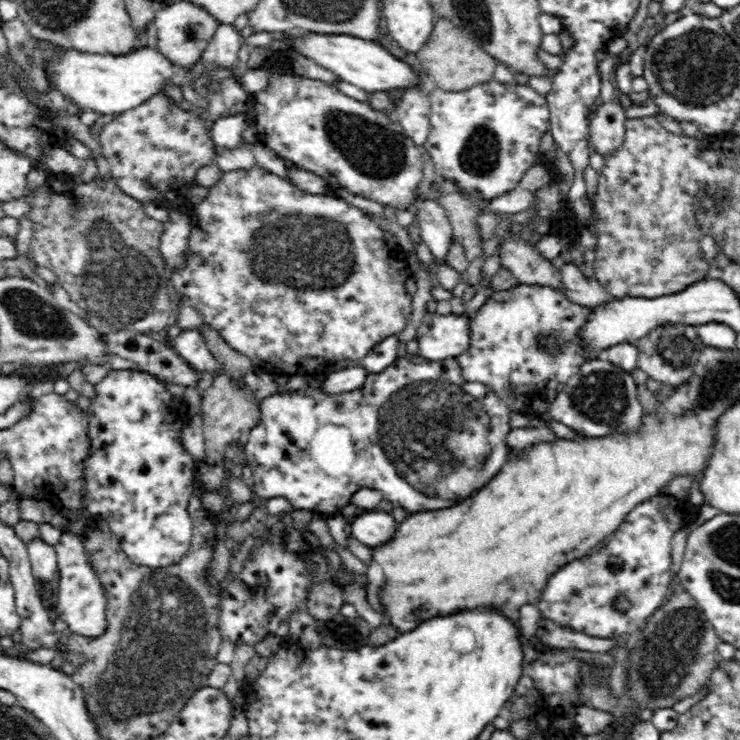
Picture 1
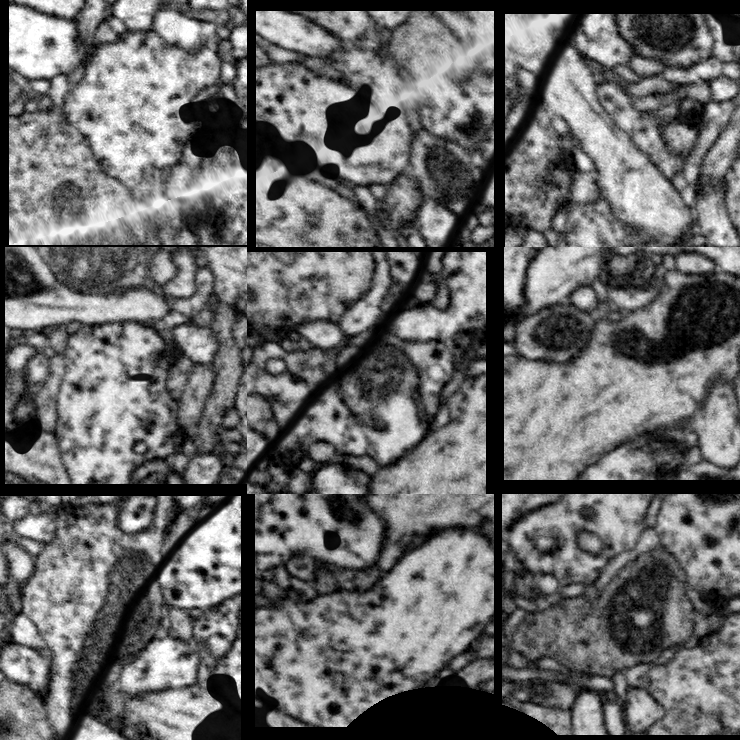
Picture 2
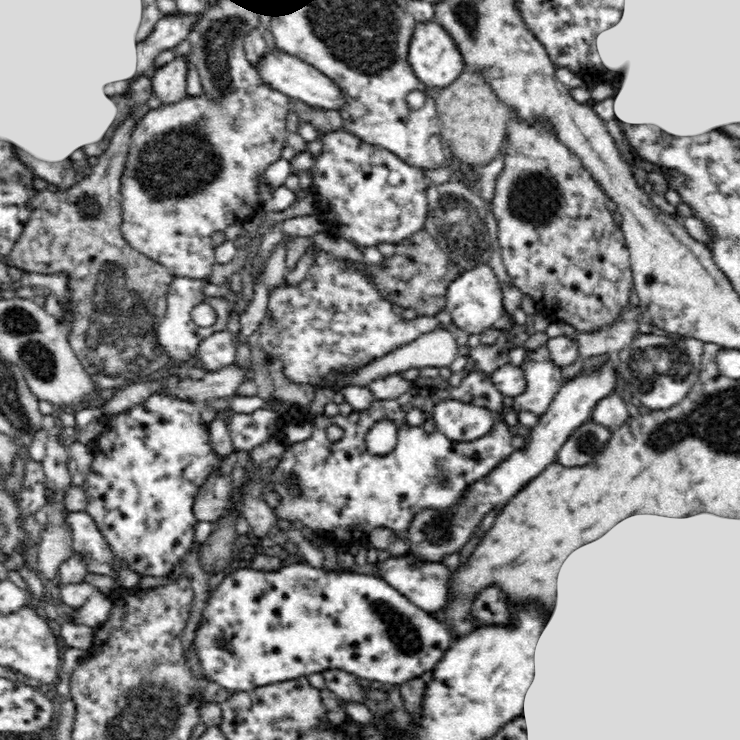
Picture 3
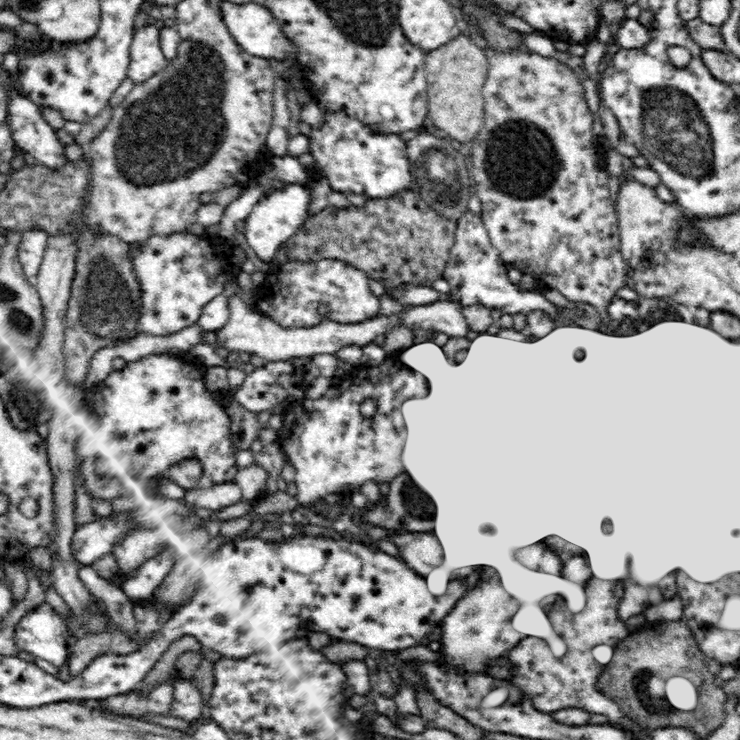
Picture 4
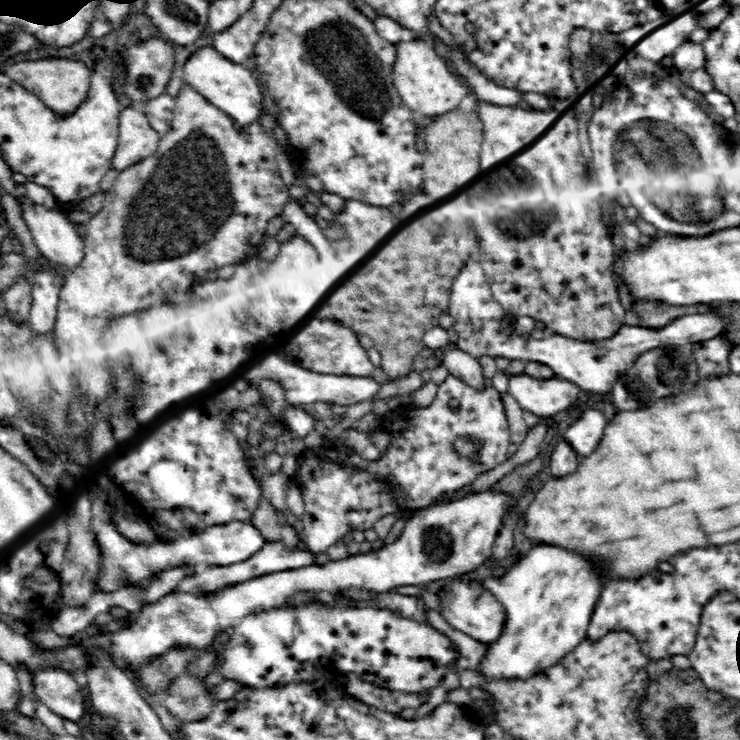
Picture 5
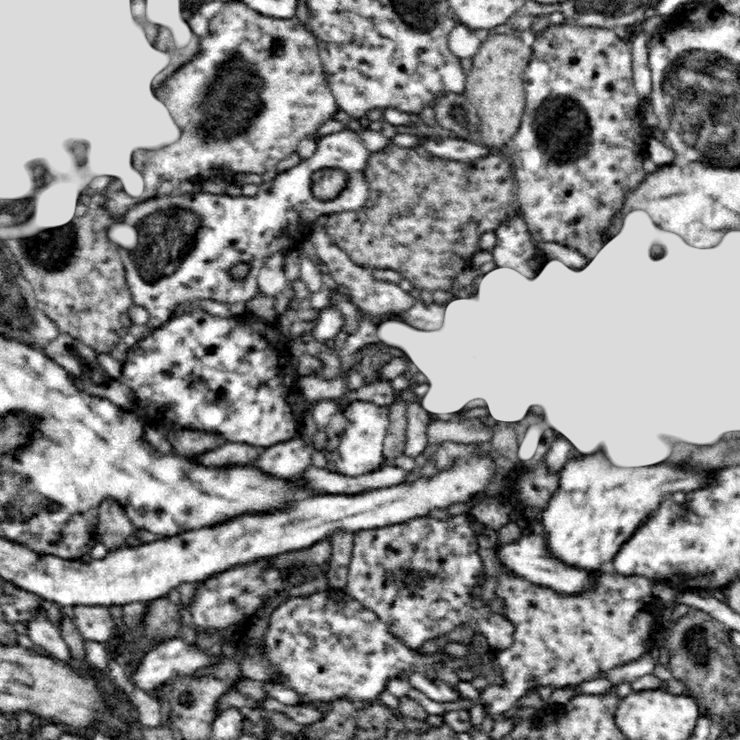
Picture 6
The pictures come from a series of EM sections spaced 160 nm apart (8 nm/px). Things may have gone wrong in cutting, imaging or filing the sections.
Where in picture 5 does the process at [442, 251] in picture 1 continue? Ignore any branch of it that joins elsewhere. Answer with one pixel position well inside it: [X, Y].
[479, 320]

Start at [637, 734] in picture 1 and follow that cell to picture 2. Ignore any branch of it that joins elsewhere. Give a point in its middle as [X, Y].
[642, 711]

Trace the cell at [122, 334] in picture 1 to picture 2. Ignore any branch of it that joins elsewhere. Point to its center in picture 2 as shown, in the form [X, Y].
[200, 345]

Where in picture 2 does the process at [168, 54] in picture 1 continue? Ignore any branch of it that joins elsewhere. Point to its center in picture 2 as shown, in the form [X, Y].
[140, 0]

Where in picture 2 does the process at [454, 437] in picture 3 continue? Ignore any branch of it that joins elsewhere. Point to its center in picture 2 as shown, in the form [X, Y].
[477, 274]

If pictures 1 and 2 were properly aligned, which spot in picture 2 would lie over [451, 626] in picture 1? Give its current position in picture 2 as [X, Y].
[421, 559]

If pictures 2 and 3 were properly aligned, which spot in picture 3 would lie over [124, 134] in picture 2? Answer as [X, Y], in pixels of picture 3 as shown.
[168, 203]

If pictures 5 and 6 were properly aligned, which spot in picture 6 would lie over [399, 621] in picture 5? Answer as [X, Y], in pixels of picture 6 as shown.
[423, 544]

